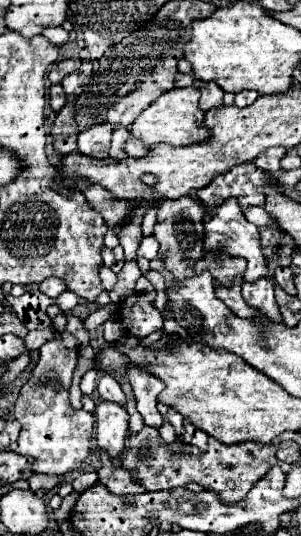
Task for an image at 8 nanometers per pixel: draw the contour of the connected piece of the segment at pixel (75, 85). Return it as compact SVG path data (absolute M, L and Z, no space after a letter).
M83 62L83 64L81 64L81 68L77 68L77 72L73 72L73 74L69 74L69 76L65 76L65 80L61 82L61 86L63 86L65 94L69 94L69 96L77 94L77 92L81 90L81 86L83 86L83 80L91 74L91 70L93 70L91 62Z

